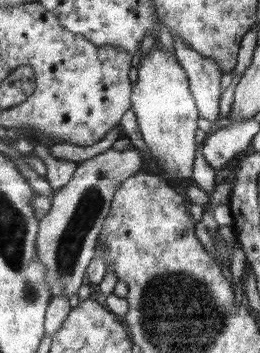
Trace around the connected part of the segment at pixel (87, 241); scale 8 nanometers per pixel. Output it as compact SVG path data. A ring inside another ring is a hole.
M131 147L122 151L107 149L78 163L71 180L55 191L49 212L40 220L36 243L39 259L48 269L45 281L51 288L52 298L69 298L78 293L86 269L97 256L97 240L110 211L114 194L125 179L137 173L142 162L139 152Z

